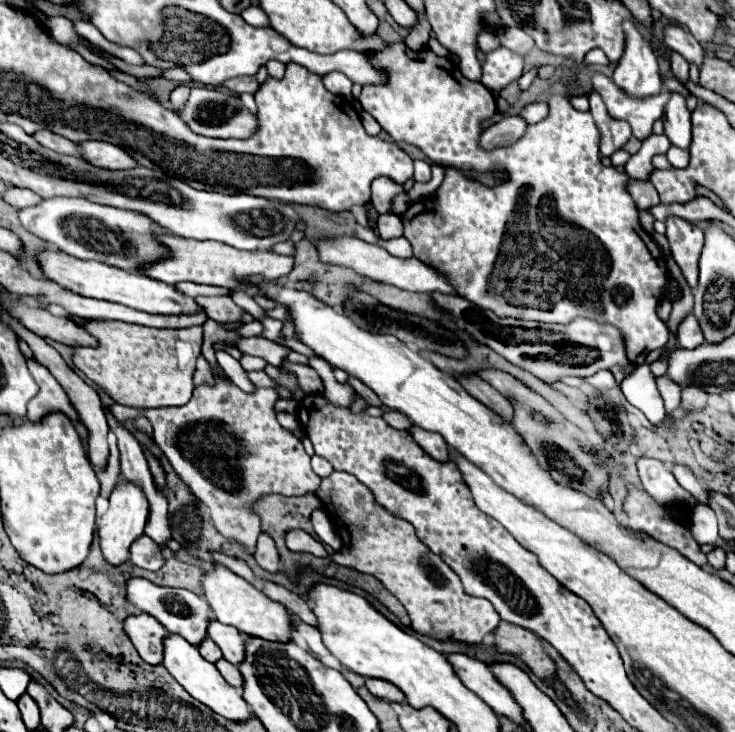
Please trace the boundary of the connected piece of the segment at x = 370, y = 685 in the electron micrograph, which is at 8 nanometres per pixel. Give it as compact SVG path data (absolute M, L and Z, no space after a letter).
M366 678L366 688L388 702L404 702L404 694L400 694L400 688L392 686L392 682L384 682L382 678Z

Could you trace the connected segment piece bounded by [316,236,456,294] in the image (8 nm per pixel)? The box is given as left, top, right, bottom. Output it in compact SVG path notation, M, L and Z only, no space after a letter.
M340 236L334 240L320 240L316 242L316 248L320 252L320 260L322 262L330 262L330 264L340 264L340 266L350 266L354 268L358 274L364 274L372 280L380 280L392 286L398 286L402 290L412 290L412 292L440 292L440 294L456 294L454 286L450 284L450 278L442 272L438 272L436 268L420 262L418 258L398 258L388 254L384 248L376 246L376 244L368 244L360 238L352 238L352 236Z

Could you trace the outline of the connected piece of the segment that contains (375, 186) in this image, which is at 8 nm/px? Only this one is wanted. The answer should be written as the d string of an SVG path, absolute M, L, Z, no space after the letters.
M376 178L371 184L370 201L379 214L388 212L392 206L392 198L402 194L404 186L398 182L392 182L390 178Z

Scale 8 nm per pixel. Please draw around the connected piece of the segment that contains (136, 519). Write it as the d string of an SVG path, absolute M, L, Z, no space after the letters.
M126 478L118 480L118 484L114 486L110 494L110 506L106 514L102 516L102 520L98 522L100 548L104 552L104 558L110 564L122 564L128 560L128 548L144 532L146 516L148 516L148 500L146 500L144 490L132 480L126 480Z

